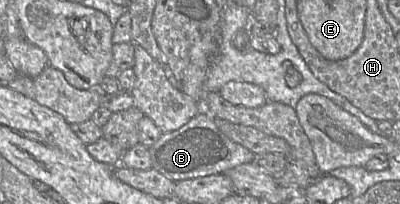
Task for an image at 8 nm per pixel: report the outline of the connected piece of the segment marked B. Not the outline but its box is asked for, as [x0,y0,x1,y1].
[149,110,255,182]

